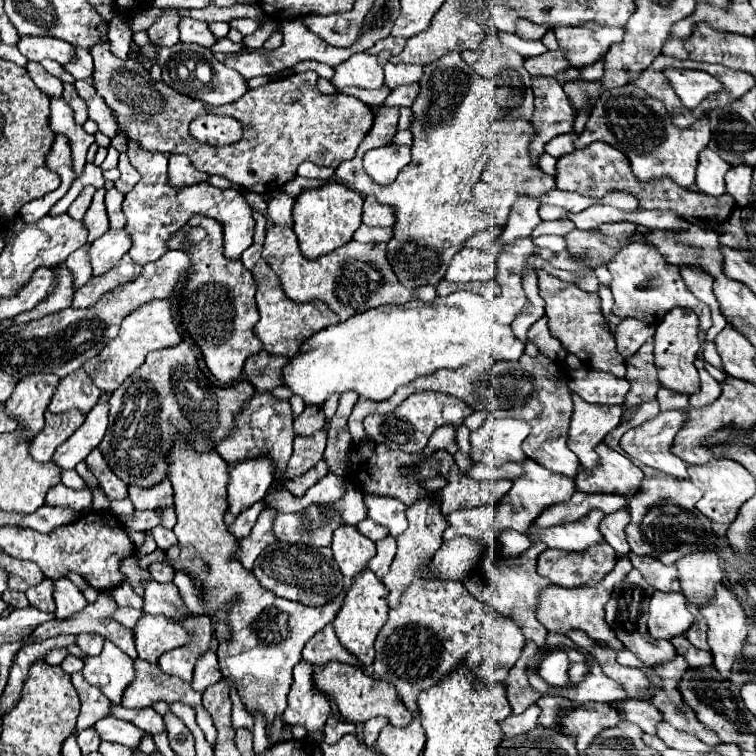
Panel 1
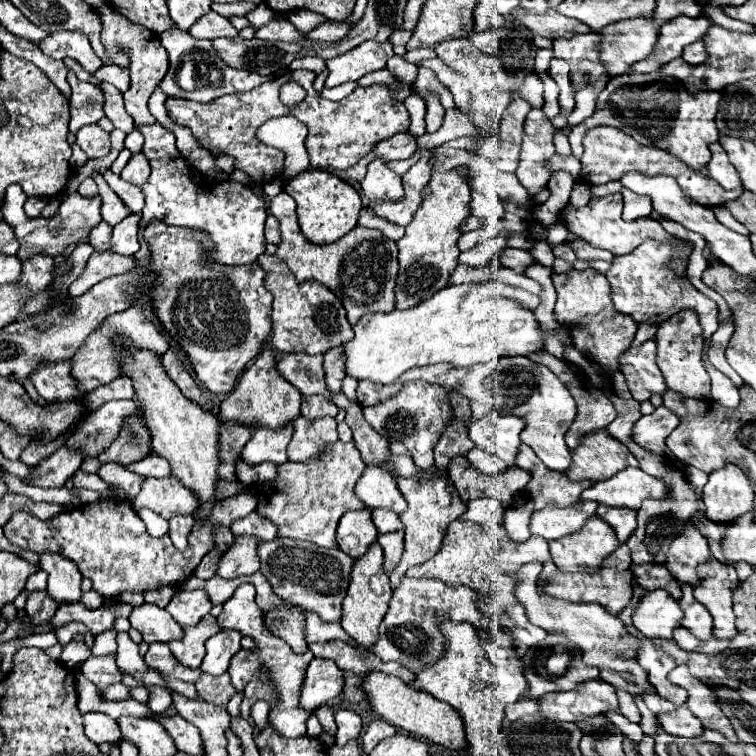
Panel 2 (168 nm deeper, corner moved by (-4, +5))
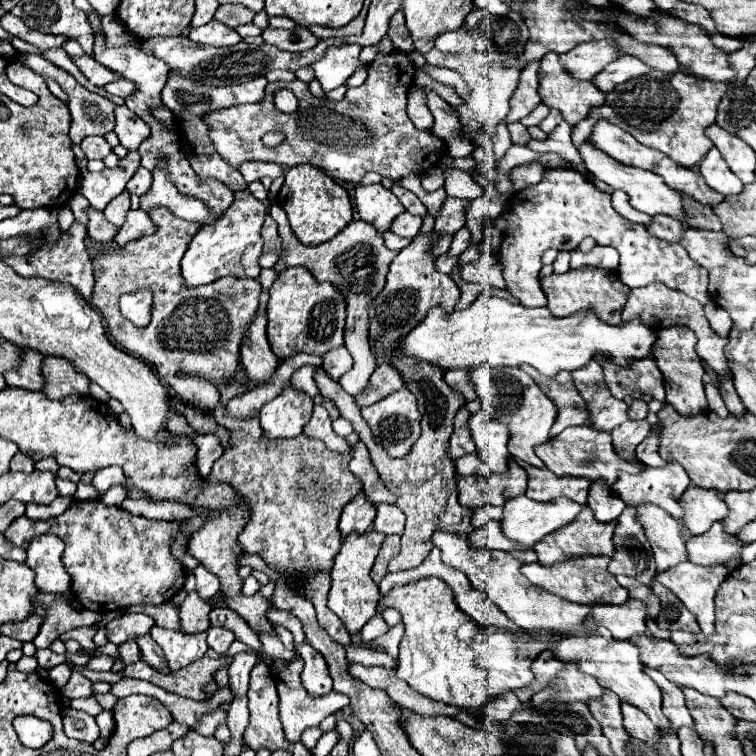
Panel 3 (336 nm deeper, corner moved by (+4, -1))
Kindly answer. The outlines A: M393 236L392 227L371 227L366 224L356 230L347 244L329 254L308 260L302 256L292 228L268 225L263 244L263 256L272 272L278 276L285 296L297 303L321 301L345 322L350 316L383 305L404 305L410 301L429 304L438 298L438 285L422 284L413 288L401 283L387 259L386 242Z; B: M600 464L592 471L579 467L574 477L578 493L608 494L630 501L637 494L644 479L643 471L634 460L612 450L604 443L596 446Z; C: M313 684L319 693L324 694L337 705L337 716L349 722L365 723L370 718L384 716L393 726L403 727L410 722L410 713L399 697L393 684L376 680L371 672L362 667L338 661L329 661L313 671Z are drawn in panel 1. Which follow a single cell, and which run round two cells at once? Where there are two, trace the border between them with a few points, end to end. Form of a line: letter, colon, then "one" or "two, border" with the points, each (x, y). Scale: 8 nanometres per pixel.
A: two, border (353, 239), (362, 242), (383, 241), (385, 243)
B: one
C: one

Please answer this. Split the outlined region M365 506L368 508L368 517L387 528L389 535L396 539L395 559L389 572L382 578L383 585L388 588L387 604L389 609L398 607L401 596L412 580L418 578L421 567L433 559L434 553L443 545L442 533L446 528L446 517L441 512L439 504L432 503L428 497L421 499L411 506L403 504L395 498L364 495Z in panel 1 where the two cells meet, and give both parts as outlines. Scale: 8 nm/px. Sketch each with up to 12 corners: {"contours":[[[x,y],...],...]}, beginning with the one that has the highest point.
{"contours":[[[364,495],[368,517],[393,539],[405,532],[407,505]],[[428,497],[407,507],[408,527],[382,578],[398,607],[444,543],[446,517]]]}

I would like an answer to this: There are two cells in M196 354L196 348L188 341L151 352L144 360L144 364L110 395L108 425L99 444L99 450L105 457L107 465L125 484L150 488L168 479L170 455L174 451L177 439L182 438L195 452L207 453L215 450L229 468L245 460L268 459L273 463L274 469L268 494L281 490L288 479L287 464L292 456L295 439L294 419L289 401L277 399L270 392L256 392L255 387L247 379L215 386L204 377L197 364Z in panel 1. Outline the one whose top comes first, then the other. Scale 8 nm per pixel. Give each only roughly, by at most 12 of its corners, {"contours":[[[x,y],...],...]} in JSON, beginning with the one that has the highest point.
{"contours":[[[188,341],[108,398],[99,444],[125,484],[168,479],[178,438],[207,453],[253,398],[215,386]],[[255,391],[215,447],[229,468],[268,459],[268,494],[288,479],[295,439],[288,400]]]}

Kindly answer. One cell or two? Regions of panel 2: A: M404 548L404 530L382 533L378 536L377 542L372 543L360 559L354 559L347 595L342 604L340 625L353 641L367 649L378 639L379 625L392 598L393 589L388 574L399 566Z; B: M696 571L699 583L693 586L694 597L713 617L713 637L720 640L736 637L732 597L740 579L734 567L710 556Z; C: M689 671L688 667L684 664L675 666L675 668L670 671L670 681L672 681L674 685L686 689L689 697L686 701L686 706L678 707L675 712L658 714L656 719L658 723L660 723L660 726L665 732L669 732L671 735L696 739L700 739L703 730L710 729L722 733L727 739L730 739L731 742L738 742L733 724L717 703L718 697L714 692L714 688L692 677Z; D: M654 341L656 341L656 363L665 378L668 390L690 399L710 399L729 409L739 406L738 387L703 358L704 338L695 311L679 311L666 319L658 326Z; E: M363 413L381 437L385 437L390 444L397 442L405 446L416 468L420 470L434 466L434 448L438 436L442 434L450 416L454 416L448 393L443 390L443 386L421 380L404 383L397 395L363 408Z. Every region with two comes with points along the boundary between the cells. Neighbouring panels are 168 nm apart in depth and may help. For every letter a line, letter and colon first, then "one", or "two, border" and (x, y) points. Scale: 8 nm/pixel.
A: two, border (377, 542), (380, 544), (383, 554), (382, 569), (387, 574)
B: one
C: two, border (685, 706), (699, 719), (704, 729)
D: two, border (705, 362), (705, 370), (711, 381), (710, 392), (712, 399)
E: one

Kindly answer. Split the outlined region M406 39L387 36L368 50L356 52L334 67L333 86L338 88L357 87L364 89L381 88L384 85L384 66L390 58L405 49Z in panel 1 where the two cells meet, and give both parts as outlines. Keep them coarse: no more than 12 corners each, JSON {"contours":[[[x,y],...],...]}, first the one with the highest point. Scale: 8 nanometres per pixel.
{"contours":[[[389,35],[375,42],[364,54],[389,51],[395,56],[404,50],[406,39]],[[356,52],[334,67],[333,86],[381,88],[391,52]]]}

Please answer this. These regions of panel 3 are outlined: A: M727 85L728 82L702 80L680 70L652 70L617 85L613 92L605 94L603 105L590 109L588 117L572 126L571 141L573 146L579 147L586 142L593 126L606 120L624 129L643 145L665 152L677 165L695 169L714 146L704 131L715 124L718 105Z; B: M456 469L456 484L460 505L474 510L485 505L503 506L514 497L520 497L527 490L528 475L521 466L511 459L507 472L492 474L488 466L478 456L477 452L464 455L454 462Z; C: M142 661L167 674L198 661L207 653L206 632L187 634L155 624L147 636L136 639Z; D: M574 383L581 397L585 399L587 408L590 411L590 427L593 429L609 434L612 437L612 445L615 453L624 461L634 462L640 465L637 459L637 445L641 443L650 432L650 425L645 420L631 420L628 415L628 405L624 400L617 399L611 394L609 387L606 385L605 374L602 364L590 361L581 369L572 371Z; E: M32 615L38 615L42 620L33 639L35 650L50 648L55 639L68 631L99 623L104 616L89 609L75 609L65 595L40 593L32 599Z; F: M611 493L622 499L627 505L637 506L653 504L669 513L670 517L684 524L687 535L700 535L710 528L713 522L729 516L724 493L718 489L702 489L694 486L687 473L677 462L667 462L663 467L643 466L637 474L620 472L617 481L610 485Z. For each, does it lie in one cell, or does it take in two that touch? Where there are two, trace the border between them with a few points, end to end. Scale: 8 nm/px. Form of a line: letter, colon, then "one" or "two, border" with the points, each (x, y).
A: one
B: two, border (456, 474), (467, 475), (471, 472), (485, 477), (491, 475)
C: two, border (150, 634), (152, 640), (161, 649), (170, 671)
D: one
E: one
F: two, border (692, 485), (679, 498), (679, 504), (684, 515), (684, 523)

